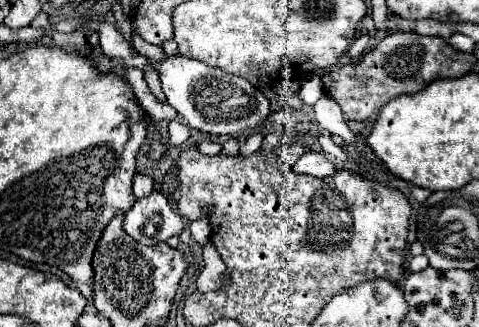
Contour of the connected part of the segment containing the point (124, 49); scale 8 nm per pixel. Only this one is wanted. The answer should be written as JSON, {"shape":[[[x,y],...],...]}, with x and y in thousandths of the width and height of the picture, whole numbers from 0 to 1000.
{"shape":[[[209,64],[200,101],[209,113],[209,144],[225,174],[255,174],[255,187],[263,187],[263,205],[288,205],[288,211],[301,211],[301,199],[309,193],[305,174],[296,174],[267,138],[267,125],[251,107],[251,95],[234,70]]]}

